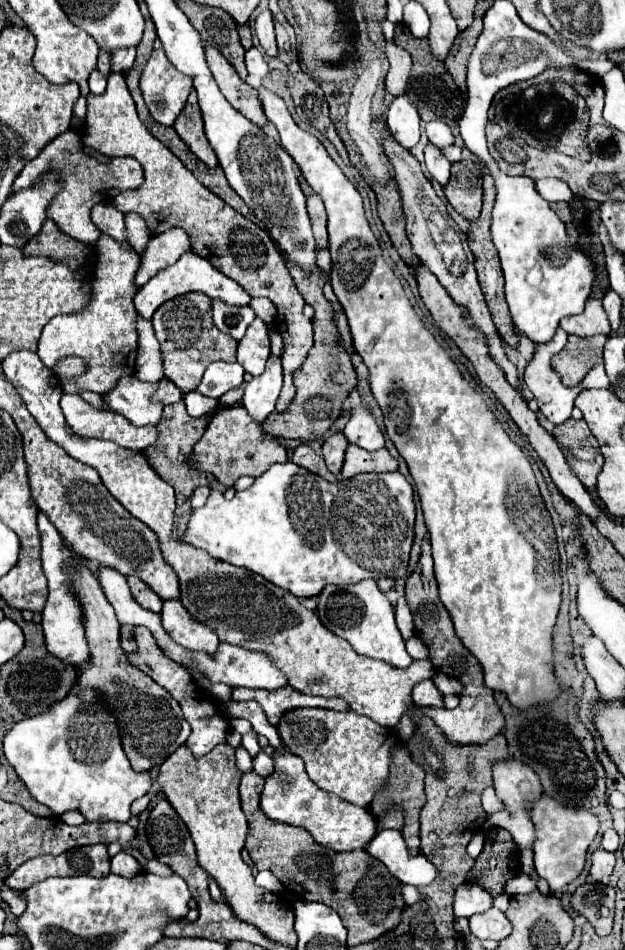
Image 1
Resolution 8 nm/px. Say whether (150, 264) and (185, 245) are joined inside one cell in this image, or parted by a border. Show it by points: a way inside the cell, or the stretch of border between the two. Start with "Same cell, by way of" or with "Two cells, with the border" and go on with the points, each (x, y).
Same cell, by way of (165, 252)

